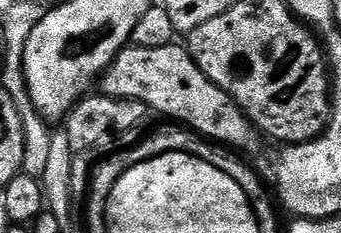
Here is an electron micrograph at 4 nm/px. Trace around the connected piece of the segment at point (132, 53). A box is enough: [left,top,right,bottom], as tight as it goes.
[101,44,260,152]

